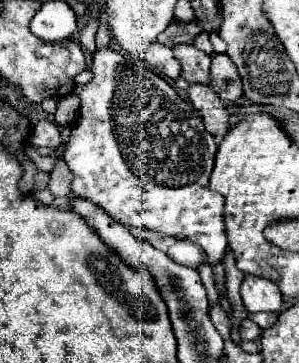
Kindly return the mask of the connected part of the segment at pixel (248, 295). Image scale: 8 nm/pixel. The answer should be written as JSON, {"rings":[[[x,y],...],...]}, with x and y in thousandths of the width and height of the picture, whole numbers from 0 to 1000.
{"rings":[[[823,760],[809,777],[809,826],[829,860],[936,860],[943,810],[910,771]]]}

